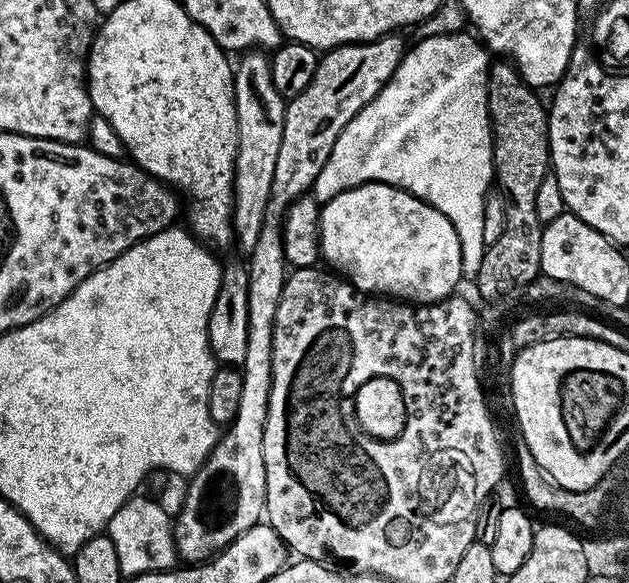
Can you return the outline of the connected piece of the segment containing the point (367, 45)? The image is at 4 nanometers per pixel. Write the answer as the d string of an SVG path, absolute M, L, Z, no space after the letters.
M390 35L380 37L377 41L364 41L359 44L340 45L326 50L319 58L315 69L315 78L299 93L290 98L285 107L283 119L283 143L279 143L279 159L275 163L275 179L271 179L271 199L267 199L267 211L259 237L255 239L255 247L247 254L247 272L249 274L249 290L247 291L247 355L245 364L240 366L241 390L239 391L239 407L237 415L229 422L227 428L218 436L217 445L209 452L209 457L197 468L197 472L188 478L189 486L185 489L185 502L181 510L175 513L172 522L174 547L176 556L185 563L200 563L216 557L226 549L243 531L262 520L265 513L265 484L267 475L263 467L263 431L267 419L267 407L271 395L271 375L273 374L273 332L275 331L275 311L279 311L279 299L283 295L283 287L287 276L287 262L283 247L282 225L285 223L285 212L300 197L312 190L315 179L319 179L319 171L323 171L323 163L331 155L331 147L335 147L335 139L362 110L379 95L379 91L395 75L395 67L405 57L407 41L404 36Z

